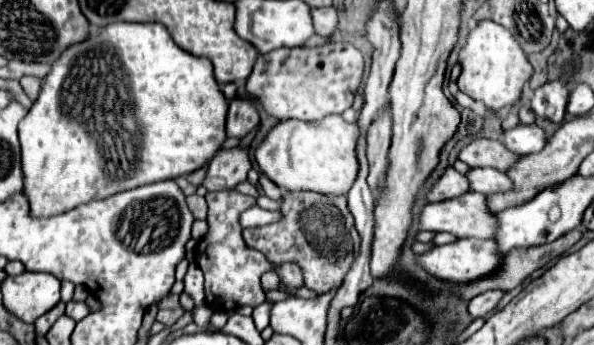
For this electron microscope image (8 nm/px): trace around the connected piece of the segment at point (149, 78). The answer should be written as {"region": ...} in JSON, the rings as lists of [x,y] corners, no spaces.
{"region":[[[117,22],[103,30],[99,36],[89,36],[85,42],[69,46],[61,58],[51,66],[49,76],[43,80],[41,94],[37,102],[31,106],[27,116],[19,124],[19,140],[21,140],[21,168],[23,168],[23,194],[27,194],[29,200],[29,212],[35,218],[47,218],[55,214],[69,212],[85,202],[109,198],[117,192],[133,190],[135,186],[145,186],[161,180],[175,180],[179,176],[187,176],[205,164],[211,162],[213,154],[221,148],[225,142],[225,118],[227,118],[227,98],[223,96],[215,76],[213,76],[213,64],[209,58],[193,56],[185,50],[181,50],[173,38],[169,36],[167,28],[163,24],[129,24],[129,22]]]}

